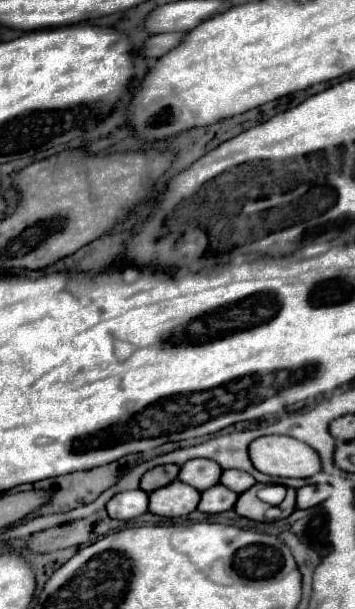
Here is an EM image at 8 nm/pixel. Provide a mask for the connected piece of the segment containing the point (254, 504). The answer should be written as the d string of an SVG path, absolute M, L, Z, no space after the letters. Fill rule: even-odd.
M255 484L251 490L239 494L239 498L235 502L235 512L239 516L243 516L243 518L249 518L249 520L255 520L255 522L263 522L263 514L271 506L257 498L257 490L261 490L261 484Z

